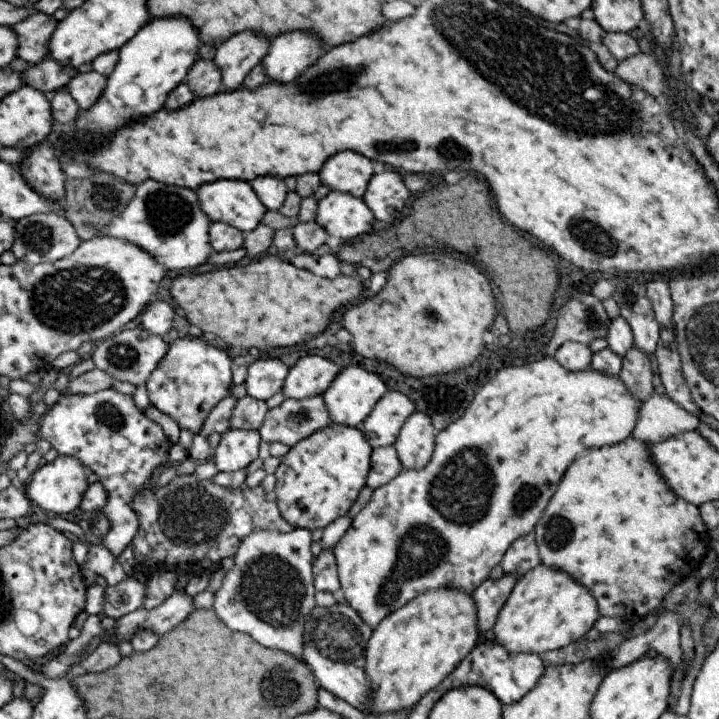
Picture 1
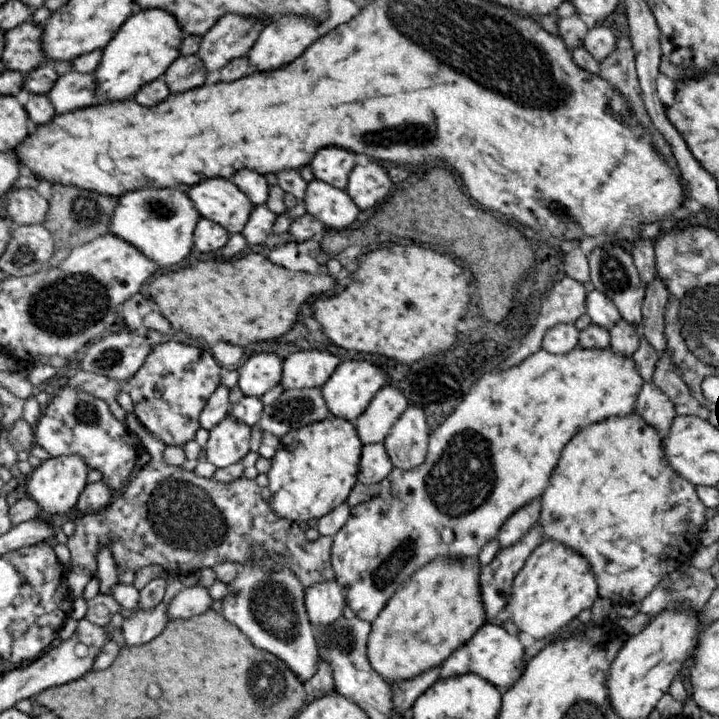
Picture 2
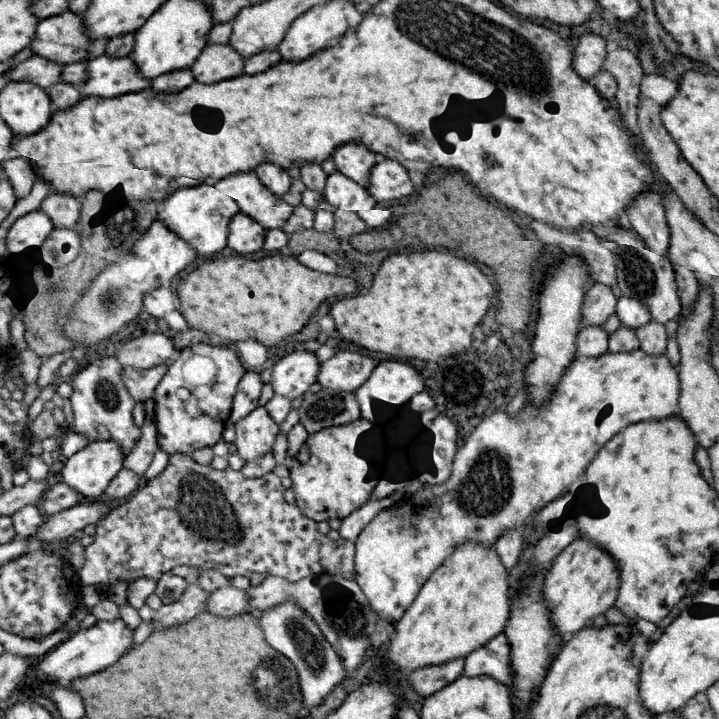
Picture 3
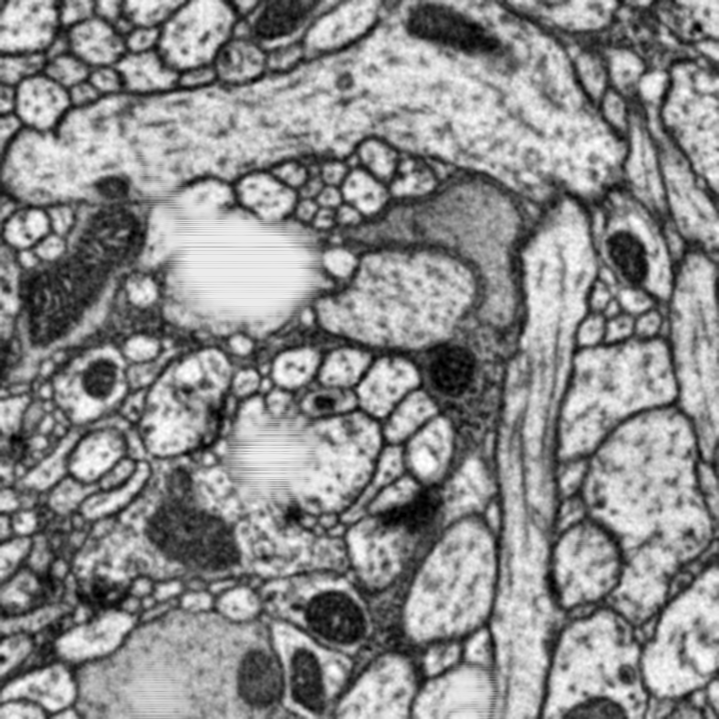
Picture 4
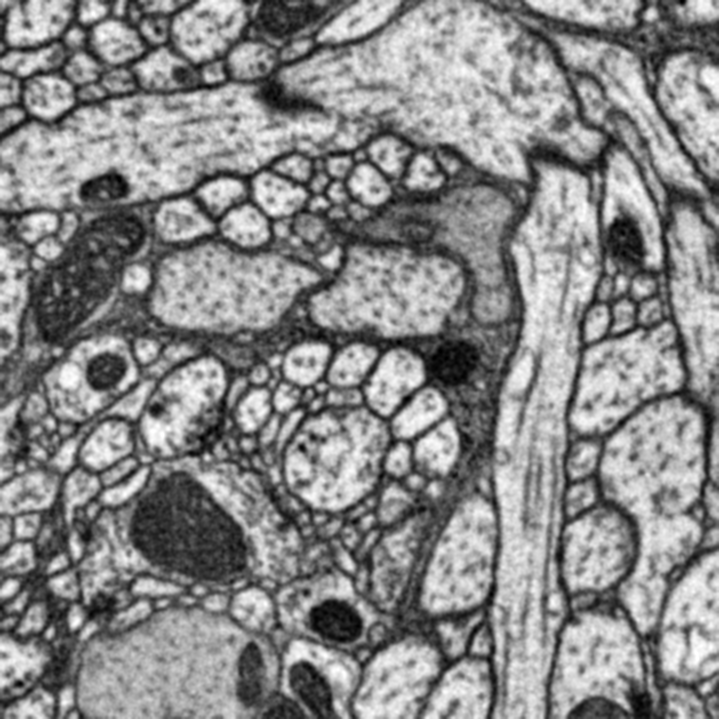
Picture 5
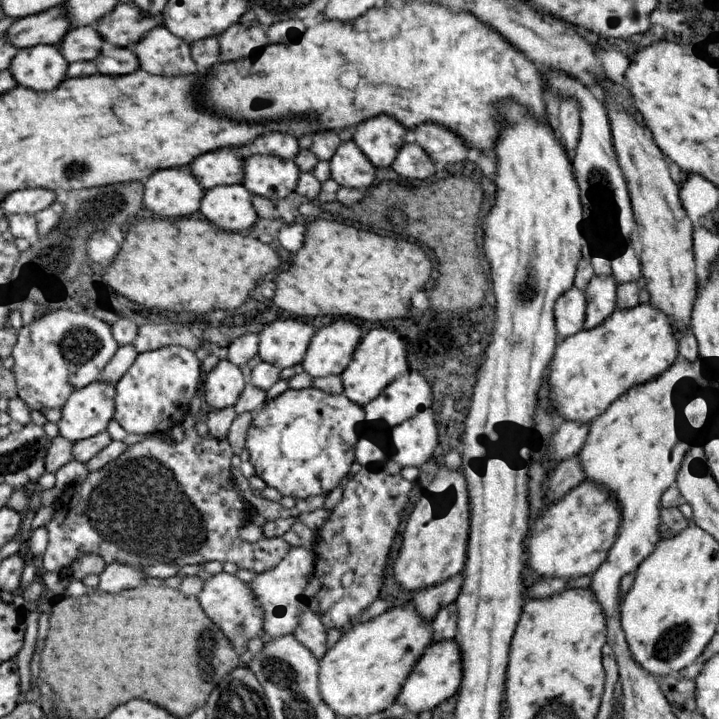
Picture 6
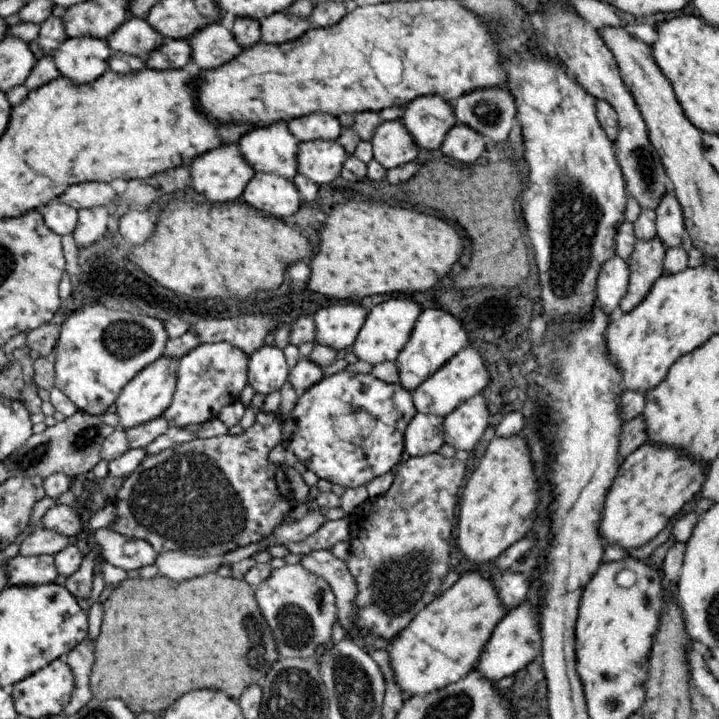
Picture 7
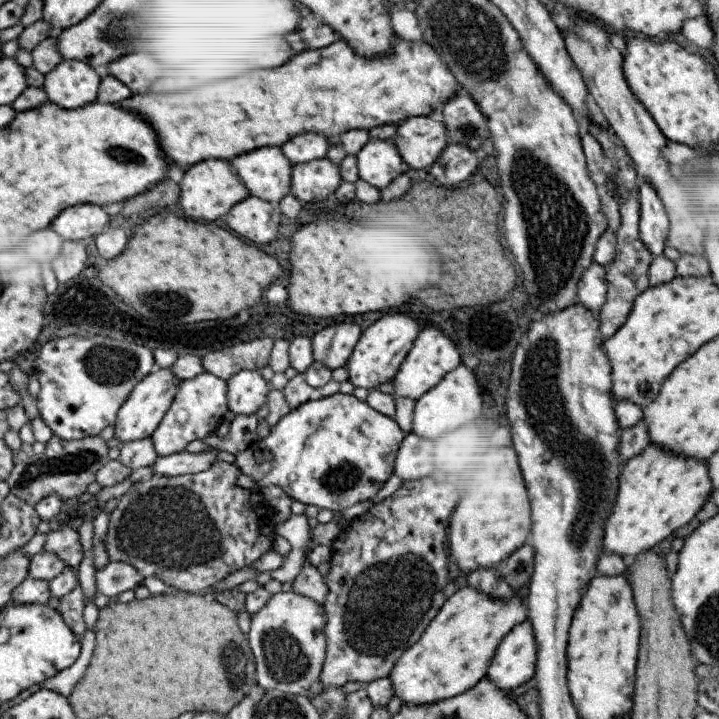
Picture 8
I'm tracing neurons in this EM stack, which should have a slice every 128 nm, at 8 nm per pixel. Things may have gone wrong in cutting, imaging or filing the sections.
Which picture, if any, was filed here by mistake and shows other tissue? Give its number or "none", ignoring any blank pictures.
none

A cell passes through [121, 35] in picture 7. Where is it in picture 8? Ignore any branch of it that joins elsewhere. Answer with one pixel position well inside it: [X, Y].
[138, 71]

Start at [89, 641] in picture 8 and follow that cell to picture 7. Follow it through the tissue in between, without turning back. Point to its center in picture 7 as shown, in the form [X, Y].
[80, 660]

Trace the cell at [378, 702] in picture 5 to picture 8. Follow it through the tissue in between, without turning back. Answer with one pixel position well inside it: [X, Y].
[454, 654]

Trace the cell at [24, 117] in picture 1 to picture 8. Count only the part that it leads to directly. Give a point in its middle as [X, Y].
[72, 84]

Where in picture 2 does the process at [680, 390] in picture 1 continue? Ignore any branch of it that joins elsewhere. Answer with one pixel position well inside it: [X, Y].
[655, 297]

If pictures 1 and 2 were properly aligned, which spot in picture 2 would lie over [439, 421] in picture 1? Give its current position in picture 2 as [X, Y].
[425, 415]

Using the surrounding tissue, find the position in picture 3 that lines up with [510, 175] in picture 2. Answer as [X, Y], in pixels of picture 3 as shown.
[523, 183]

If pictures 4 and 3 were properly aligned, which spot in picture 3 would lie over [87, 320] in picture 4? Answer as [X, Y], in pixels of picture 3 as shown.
[96, 322]

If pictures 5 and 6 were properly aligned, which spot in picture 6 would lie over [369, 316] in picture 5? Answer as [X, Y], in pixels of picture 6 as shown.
[343, 304]

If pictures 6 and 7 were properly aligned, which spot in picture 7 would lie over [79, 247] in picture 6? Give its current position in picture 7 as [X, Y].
[120, 240]

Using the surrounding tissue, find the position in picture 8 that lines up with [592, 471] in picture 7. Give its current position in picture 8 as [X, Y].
[577, 494]

